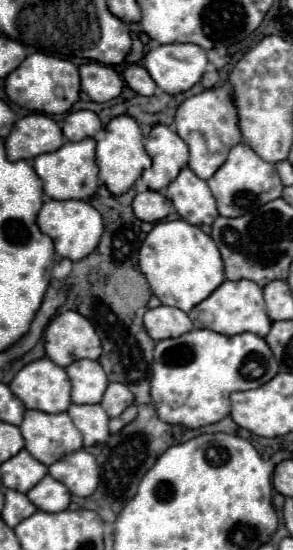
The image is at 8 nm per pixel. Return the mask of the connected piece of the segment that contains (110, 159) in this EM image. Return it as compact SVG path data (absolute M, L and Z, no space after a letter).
M116 116L106 124L104 136L98 140L96 146L96 164L100 170L100 180L112 194L124 194L134 184L134 180L150 166L150 156L144 150L140 126L132 116Z

